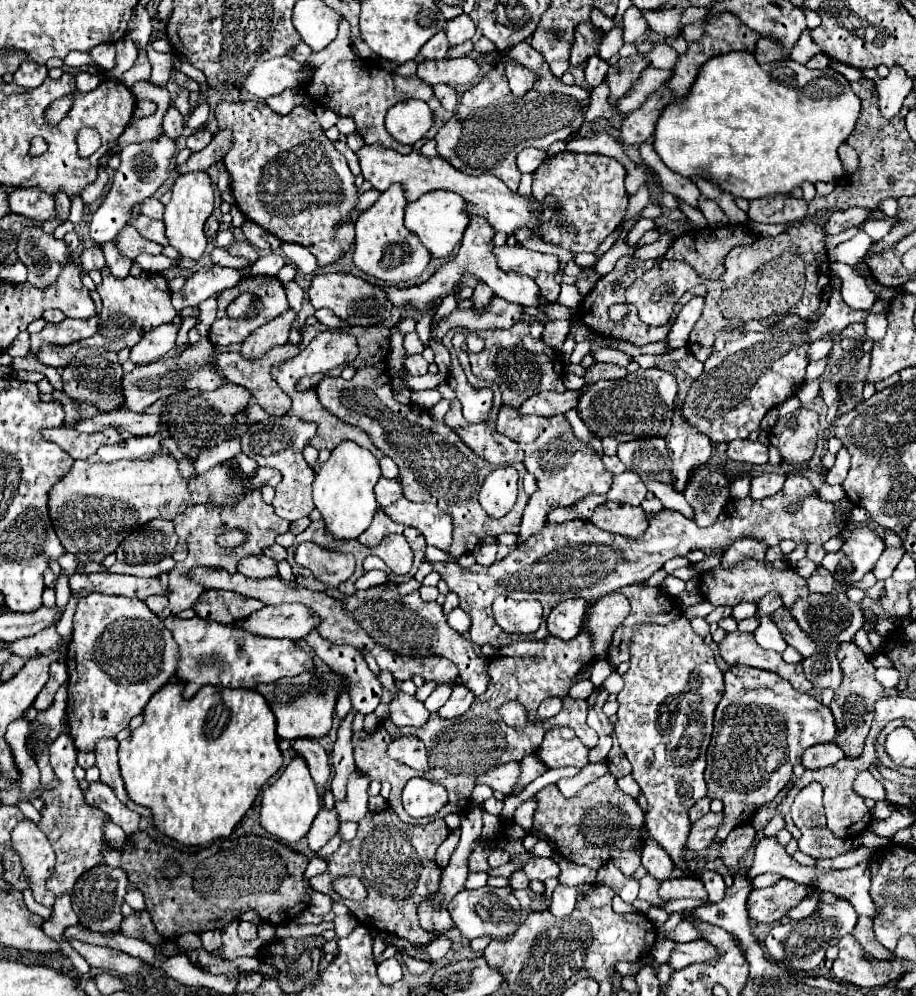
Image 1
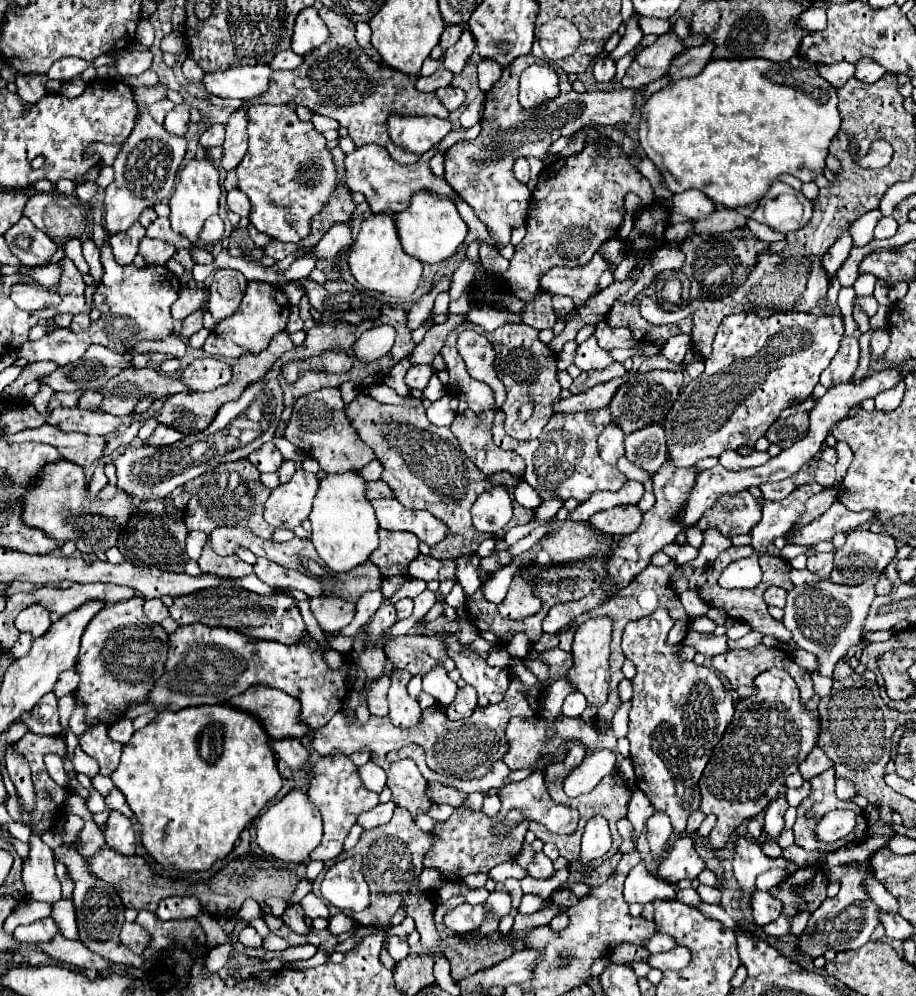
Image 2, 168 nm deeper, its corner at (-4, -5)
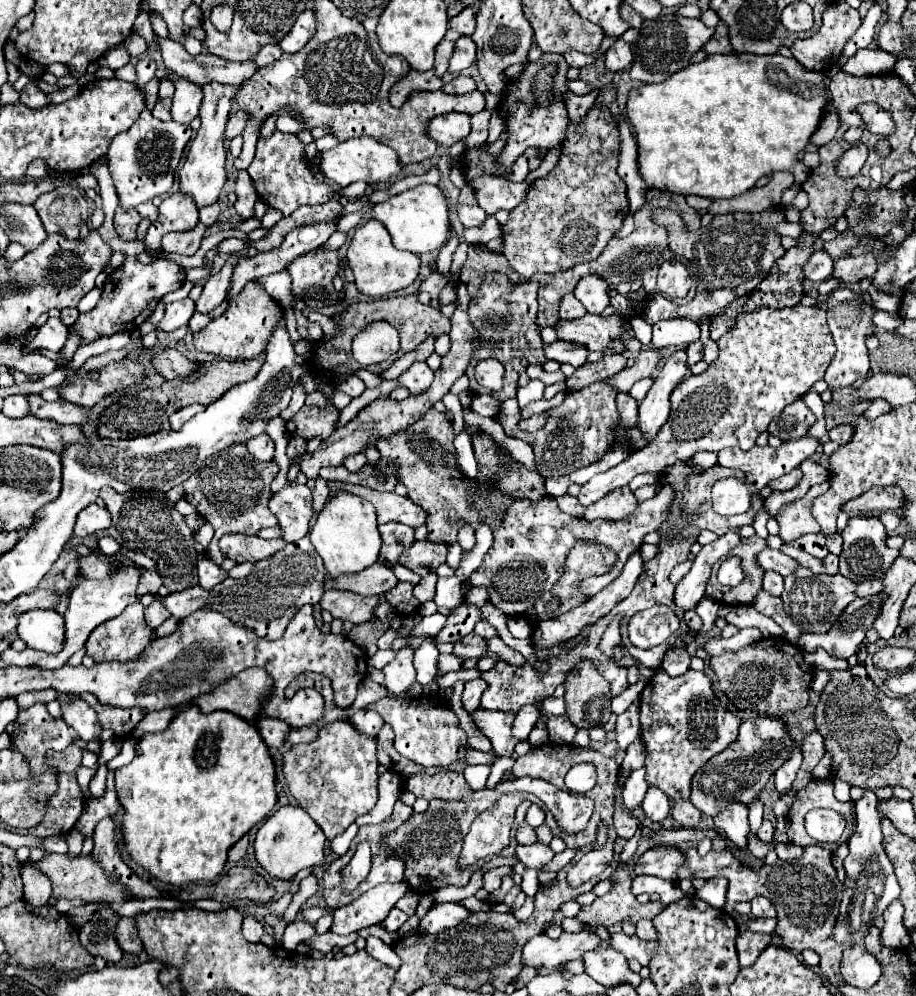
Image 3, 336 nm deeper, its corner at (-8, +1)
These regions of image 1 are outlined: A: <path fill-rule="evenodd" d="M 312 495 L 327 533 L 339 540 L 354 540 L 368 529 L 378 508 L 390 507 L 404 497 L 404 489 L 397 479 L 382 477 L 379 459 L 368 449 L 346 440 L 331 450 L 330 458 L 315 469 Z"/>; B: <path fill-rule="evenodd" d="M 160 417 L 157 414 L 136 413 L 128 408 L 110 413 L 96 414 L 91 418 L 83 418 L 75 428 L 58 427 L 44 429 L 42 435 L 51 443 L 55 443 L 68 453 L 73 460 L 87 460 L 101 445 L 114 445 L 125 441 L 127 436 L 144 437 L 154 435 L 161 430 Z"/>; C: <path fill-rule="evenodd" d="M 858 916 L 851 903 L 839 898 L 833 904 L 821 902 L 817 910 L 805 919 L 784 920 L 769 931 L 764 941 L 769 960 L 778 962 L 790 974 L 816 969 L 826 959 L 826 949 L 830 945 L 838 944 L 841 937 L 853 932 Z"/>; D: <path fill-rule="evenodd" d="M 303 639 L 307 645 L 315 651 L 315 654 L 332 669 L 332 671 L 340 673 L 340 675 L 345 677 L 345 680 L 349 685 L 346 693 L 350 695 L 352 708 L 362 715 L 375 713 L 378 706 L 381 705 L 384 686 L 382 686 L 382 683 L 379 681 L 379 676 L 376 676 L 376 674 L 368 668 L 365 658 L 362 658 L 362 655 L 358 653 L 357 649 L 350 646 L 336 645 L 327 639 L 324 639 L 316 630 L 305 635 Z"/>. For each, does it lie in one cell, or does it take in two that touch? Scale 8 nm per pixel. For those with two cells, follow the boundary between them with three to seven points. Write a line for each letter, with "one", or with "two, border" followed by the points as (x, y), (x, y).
A: two, border (382, 477), (373, 487), (379, 507)
B: two, border (75, 427), (78, 431), (85, 432), (95, 432), (107, 427), (113, 427), (126, 436)
C: one
D: one

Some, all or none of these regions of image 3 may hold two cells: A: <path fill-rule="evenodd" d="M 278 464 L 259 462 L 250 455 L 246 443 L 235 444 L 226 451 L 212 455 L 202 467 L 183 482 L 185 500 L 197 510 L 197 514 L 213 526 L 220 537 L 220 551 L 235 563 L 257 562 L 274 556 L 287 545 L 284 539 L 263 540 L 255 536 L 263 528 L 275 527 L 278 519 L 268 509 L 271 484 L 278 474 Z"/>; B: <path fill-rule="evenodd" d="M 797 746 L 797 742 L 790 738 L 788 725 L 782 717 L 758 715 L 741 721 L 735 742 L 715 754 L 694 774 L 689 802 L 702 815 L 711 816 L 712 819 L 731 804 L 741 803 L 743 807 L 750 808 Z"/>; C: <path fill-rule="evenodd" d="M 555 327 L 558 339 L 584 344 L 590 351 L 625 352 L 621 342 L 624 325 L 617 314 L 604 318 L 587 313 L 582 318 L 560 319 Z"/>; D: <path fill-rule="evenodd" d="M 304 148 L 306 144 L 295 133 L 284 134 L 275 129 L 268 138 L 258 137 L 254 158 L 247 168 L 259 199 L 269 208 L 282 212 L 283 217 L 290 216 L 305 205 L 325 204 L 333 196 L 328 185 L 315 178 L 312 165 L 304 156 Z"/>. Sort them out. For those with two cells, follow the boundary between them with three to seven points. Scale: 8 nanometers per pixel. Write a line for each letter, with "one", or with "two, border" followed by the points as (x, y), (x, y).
A: two, border (223, 535), (227, 532), (241, 532), (254, 535)
B: one
C: one
D: one

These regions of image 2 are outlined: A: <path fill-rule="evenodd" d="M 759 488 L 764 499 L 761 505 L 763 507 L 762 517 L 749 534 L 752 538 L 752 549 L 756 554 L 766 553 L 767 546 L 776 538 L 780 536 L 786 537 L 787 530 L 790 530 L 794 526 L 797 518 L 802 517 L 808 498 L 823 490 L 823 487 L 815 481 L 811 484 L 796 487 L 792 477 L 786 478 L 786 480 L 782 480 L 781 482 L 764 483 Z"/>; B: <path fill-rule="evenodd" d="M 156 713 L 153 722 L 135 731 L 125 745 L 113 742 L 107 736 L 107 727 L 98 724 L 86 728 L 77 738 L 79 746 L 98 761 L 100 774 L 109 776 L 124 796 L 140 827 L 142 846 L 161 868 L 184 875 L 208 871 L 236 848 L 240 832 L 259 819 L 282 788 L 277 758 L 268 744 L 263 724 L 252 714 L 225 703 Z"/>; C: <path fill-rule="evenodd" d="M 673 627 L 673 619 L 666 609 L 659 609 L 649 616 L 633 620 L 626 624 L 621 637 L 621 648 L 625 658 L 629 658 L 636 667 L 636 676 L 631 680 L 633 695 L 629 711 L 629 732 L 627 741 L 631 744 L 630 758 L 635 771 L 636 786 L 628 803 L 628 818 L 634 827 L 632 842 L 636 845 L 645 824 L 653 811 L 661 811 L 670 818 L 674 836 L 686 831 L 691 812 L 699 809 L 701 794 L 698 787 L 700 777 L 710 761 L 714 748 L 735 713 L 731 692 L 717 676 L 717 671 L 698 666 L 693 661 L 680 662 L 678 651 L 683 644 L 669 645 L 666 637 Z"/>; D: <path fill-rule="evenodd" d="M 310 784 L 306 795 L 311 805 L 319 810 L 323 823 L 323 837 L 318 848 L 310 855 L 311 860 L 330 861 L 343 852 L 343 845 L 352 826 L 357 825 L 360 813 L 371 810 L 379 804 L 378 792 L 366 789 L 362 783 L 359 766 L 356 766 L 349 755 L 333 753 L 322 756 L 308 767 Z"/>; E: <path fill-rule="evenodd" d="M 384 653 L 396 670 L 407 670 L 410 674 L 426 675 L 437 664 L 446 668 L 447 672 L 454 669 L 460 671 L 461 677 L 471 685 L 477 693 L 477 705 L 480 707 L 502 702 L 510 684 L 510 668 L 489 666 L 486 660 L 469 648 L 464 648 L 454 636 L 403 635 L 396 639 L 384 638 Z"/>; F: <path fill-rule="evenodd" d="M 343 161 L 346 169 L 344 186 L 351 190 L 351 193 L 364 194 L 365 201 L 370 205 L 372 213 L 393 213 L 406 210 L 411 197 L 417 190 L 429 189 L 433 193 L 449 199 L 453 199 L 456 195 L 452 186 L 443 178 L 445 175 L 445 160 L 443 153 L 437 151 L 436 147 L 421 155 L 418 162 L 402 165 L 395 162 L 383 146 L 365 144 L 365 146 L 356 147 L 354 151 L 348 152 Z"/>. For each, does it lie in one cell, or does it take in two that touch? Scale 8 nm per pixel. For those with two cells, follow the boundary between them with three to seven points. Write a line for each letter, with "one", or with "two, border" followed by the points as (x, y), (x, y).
A: two, border (797, 487), (782, 499), (764, 499)
B: two, border (123, 745), (118, 765), (109, 776)
C: two, border (636, 788), (646, 796), (655, 810)
D: one
E: two, border (439, 636), (444, 640), (447, 654), (456, 668)
F: two, border (437, 151), (428, 161), (428, 166), (435, 175), (442, 178)

